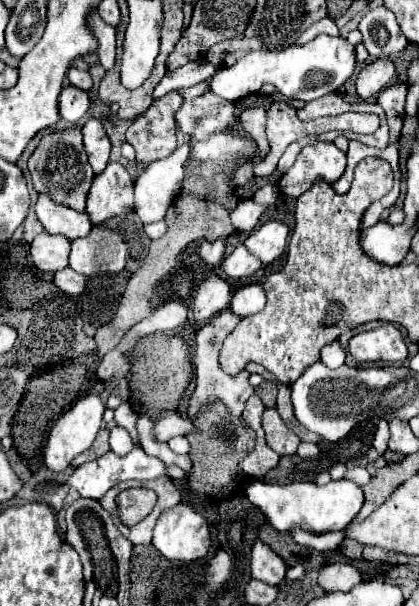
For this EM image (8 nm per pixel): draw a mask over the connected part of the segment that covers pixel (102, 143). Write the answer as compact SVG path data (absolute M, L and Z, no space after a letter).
M90 119L82 127L82 135L84 135L84 149L88 153L88 161L94 169L94 173L102 173L104 167L108 165L108 157L110 157L110 139L106 135L102 121Z

